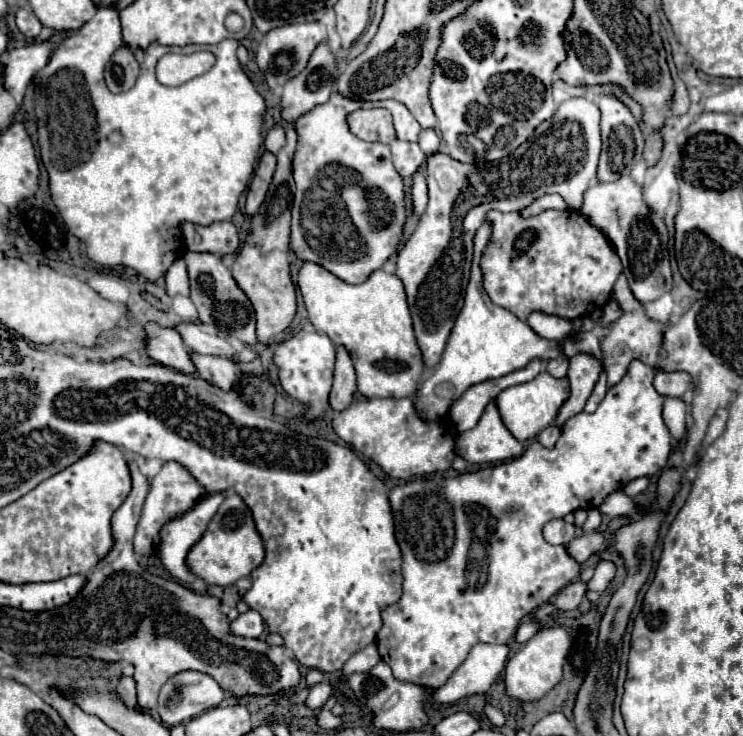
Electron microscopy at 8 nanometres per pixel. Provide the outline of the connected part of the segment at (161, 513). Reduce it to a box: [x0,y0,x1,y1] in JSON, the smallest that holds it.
[133,462,207,556]

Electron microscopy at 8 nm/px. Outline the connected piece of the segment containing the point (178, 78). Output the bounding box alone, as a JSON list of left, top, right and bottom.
[157,52,215,86]

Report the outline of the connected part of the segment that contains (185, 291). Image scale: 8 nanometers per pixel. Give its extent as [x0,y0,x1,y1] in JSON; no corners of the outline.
[165,258,189,296]

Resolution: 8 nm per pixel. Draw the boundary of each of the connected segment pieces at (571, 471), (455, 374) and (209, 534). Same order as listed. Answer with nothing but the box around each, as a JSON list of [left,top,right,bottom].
[[377,362,671,690],[415,222,563,420],[187,494,263,586]]

